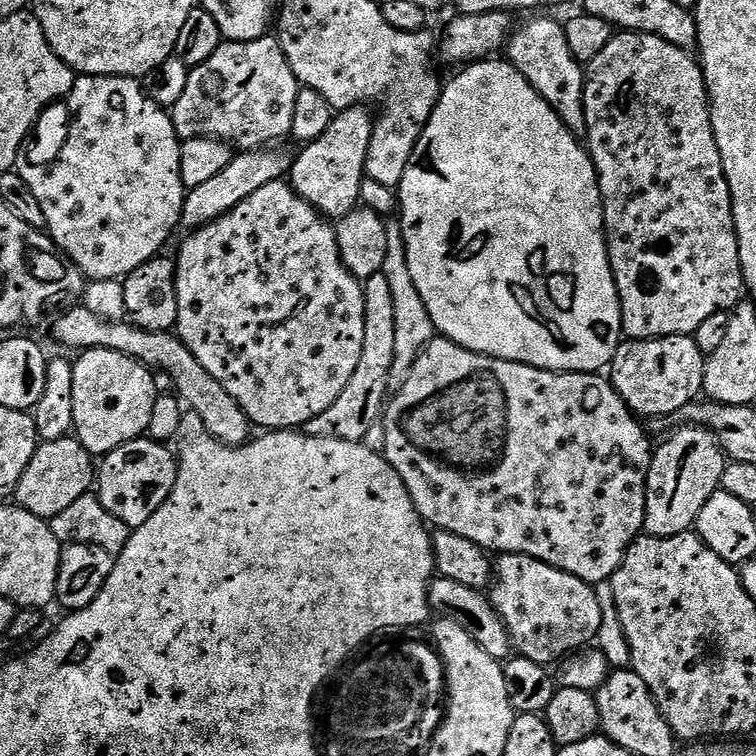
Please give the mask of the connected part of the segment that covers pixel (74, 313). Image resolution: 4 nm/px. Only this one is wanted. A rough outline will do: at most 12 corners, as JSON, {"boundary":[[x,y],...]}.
{"boundary":[[69,307],[52,328],[75,350],[118,350],[168,372],[214,439],[248,443],[250,421],[172,332]]}

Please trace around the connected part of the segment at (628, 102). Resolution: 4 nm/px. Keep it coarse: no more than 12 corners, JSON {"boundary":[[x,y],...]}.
{"boundary":[[617,31],[586,147],[628,340],[746,292],[699,59]]}

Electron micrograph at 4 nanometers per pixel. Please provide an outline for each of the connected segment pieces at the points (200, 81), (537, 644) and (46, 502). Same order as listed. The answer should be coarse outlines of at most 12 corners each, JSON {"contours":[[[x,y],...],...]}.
{"contours":[[[275,35],[221,43],[170,109],[181,141],[292,130],[302,87]],[[494,560],[513,649],[545,666],[593,643],[593,585],[541,560]],[[71,435],[46,440],[14,500],[50,521],[89,495],[93,456]]]}

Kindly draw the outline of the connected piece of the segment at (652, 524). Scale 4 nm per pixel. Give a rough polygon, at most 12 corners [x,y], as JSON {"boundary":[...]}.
{"boundary":[[680,426],[652,453],[644,532],[677,536],[720,488],[715,434]]}

